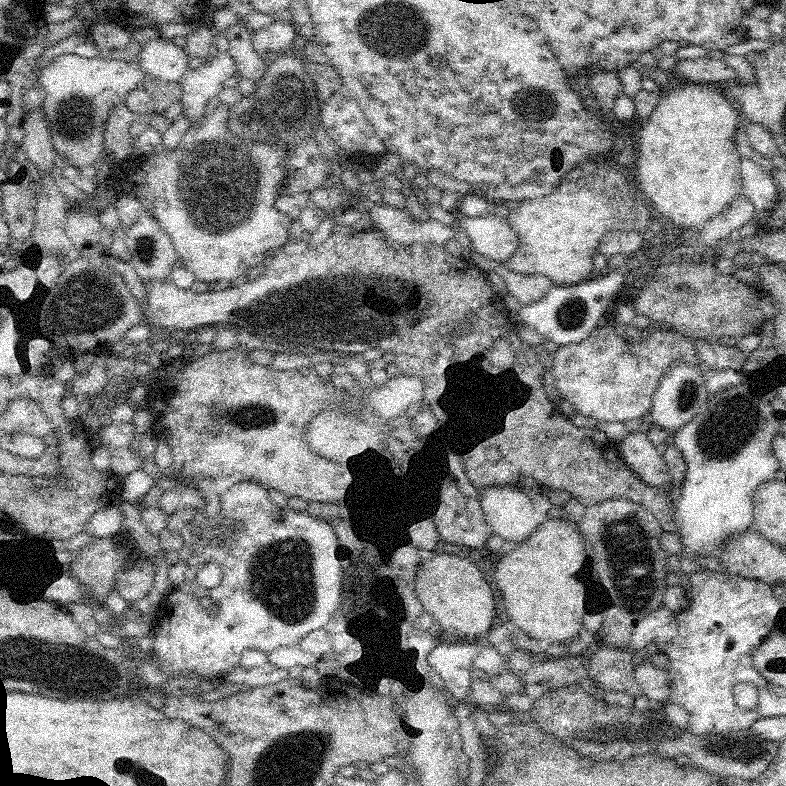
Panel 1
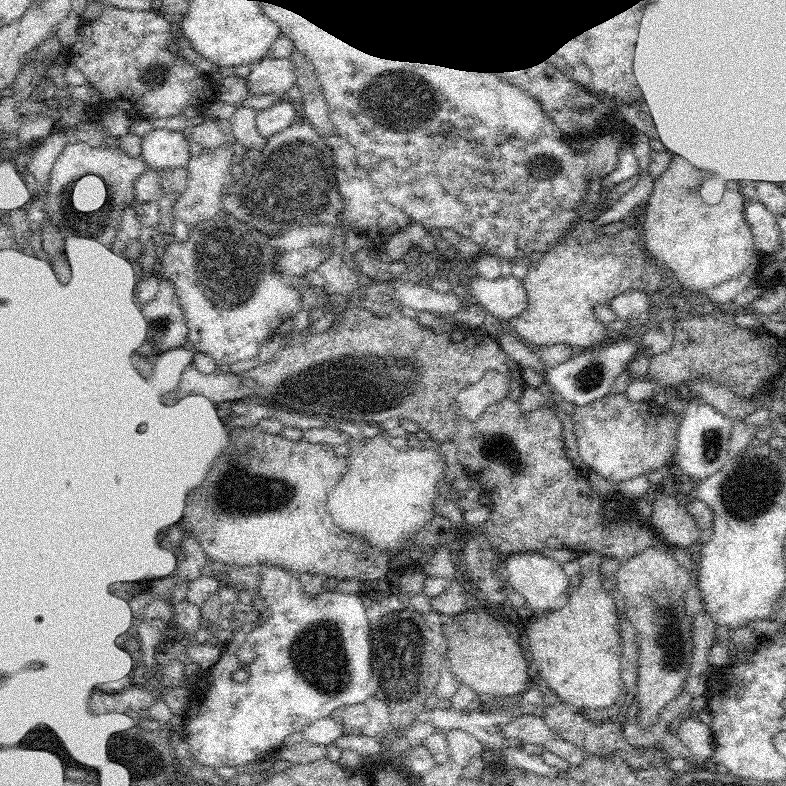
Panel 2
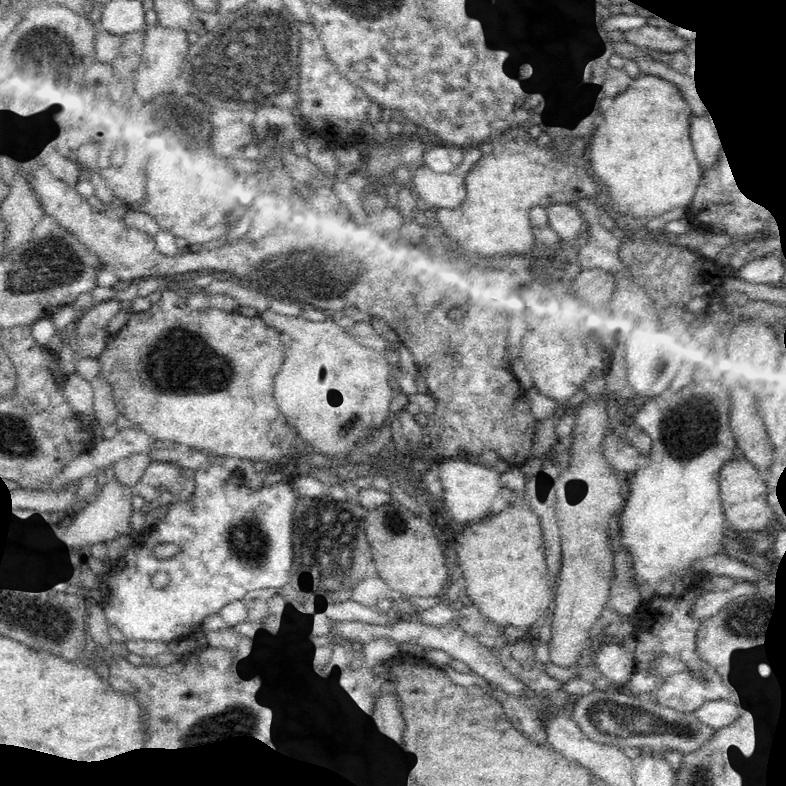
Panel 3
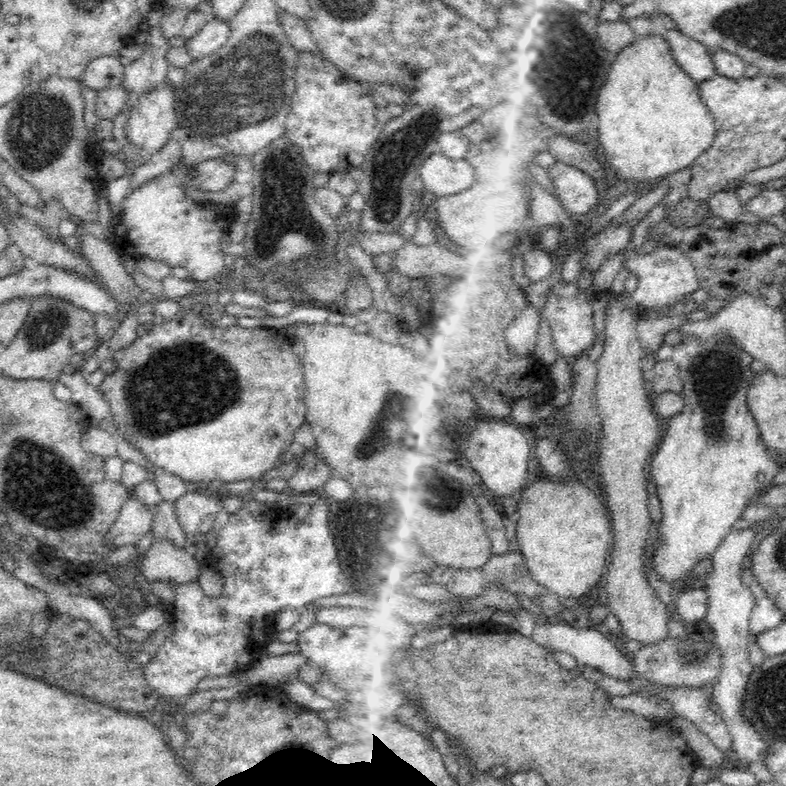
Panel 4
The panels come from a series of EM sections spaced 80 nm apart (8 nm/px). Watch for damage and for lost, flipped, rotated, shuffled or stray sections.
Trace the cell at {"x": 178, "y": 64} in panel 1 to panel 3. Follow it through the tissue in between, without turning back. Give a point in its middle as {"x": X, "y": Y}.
{"x": 122, "y": 16}

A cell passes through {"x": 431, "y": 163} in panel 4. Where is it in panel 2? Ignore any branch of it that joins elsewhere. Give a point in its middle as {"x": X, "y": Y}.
{"x": 506, "y": 298}

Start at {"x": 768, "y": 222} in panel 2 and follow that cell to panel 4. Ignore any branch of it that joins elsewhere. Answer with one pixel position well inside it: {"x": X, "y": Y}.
{"x": 695, "y": 59}

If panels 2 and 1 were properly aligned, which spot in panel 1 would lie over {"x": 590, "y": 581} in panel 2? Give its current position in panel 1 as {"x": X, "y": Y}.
{"x": 558, "y": 522}

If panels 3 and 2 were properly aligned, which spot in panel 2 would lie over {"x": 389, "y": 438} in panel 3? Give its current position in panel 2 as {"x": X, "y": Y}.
{"x": 450, "y": 541}

